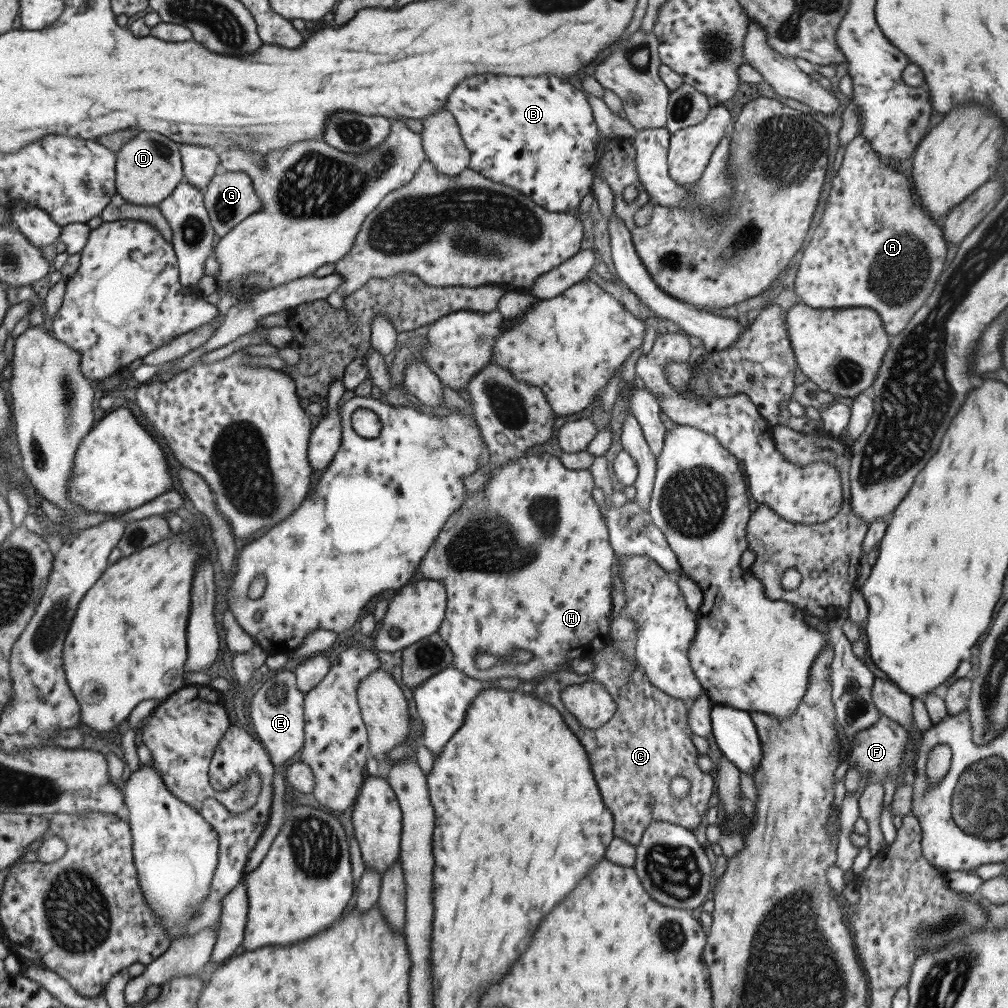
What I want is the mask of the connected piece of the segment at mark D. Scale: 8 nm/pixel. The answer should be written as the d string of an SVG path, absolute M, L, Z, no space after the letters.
M139 132L135 138L125 142L114 153L116 194L129 204L158 207L183 178L178 148L177 142L155 132Z

